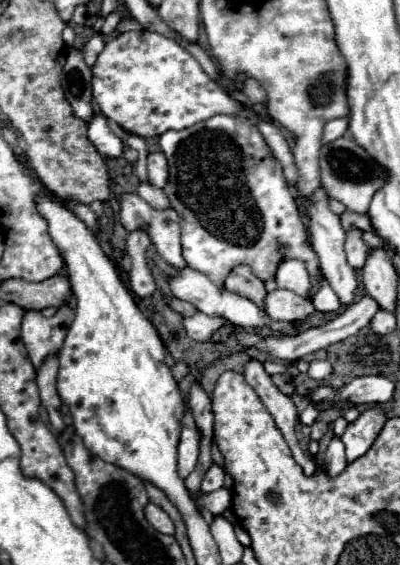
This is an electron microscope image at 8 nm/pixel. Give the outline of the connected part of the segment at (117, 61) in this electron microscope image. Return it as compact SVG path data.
M141 29L107 41L91 67L91 89L101 113L121 129L139 137L157 137L169 129L187 129L217 113L253 117L229 97L175 39Z

